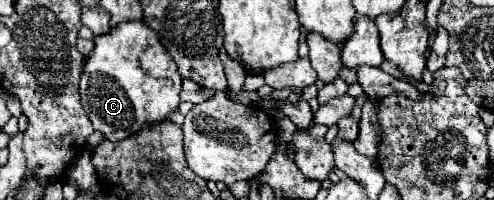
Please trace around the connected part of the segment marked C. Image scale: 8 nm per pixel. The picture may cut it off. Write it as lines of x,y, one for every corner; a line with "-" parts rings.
122,23
122,27
110,29
110,35
102,35
94,43
96,47
82,69
80,97
94,129
108,141
122,141
144,125
168,119
178,109
182,77
156,31
150,31
146,23

